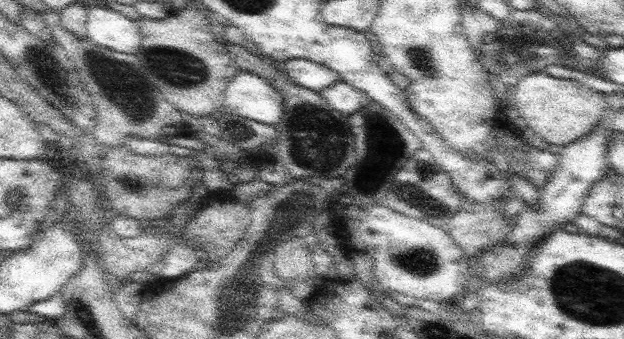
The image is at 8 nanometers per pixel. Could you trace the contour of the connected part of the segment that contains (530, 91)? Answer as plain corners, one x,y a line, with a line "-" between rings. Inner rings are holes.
530,73
522,77
512,91
512,107
526,121
528,129
536,133
546,145
558,145
564,149
568,143
576,143
576,139
584,139
602,119
608,109
606,97
588,85
570,81
570,79
554,79
546,73

